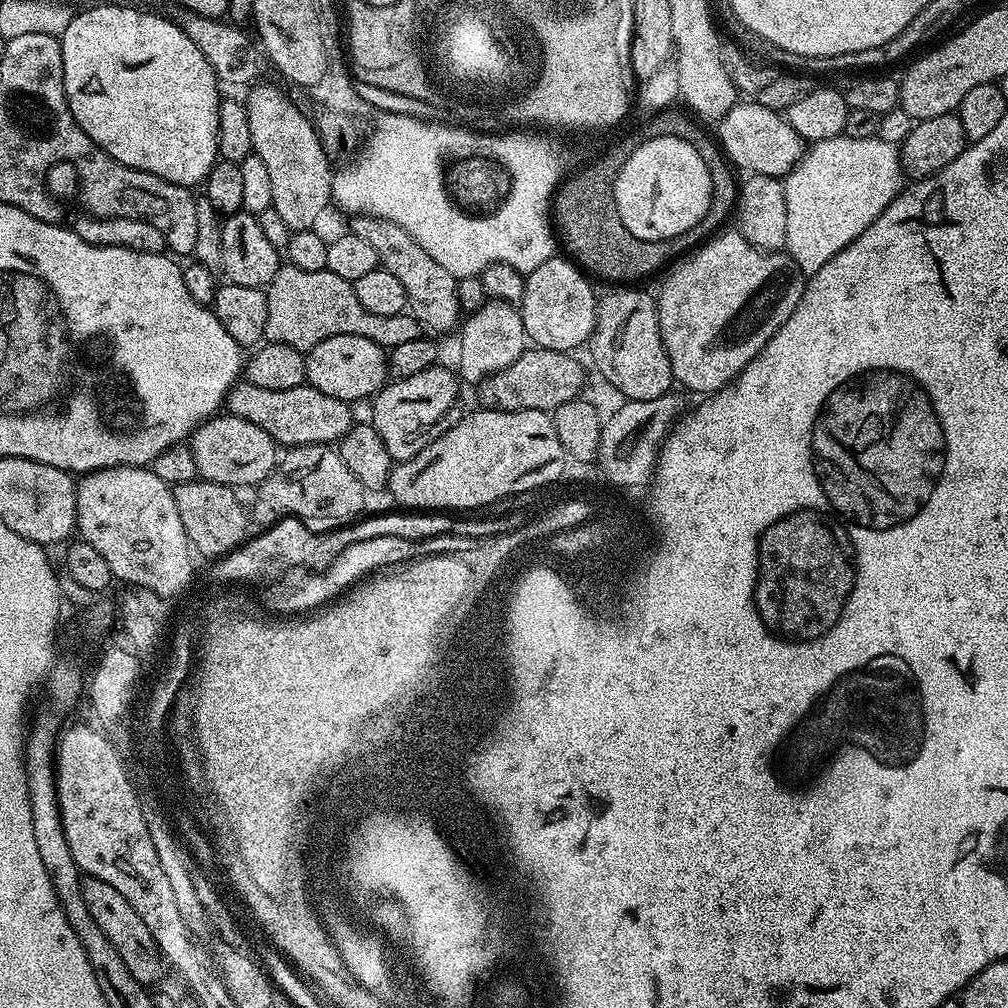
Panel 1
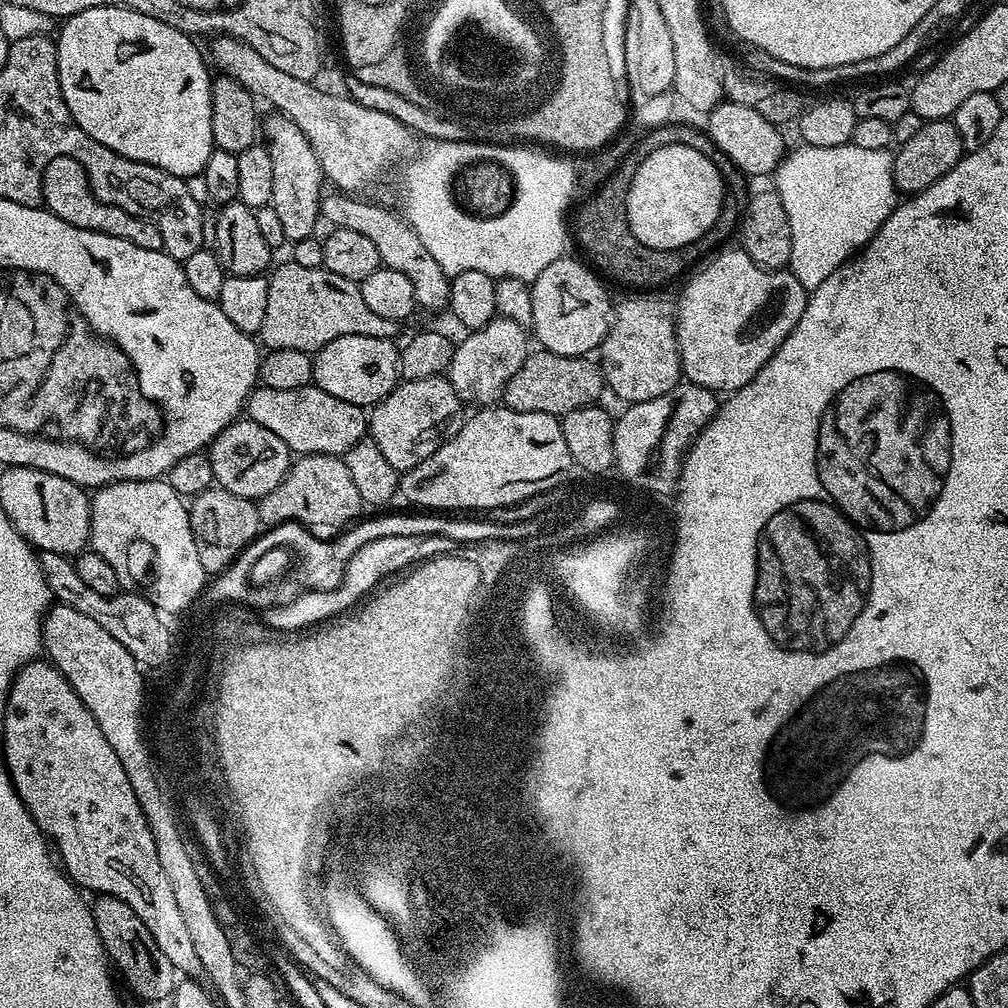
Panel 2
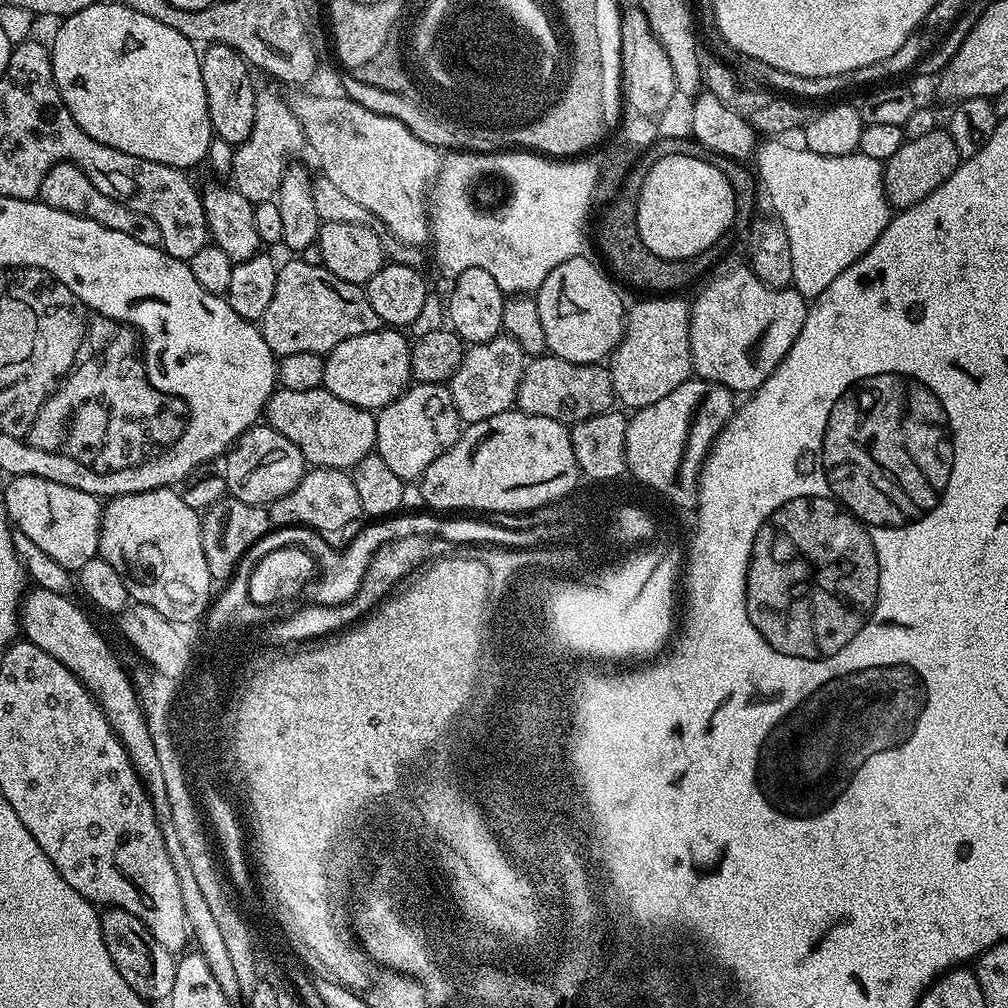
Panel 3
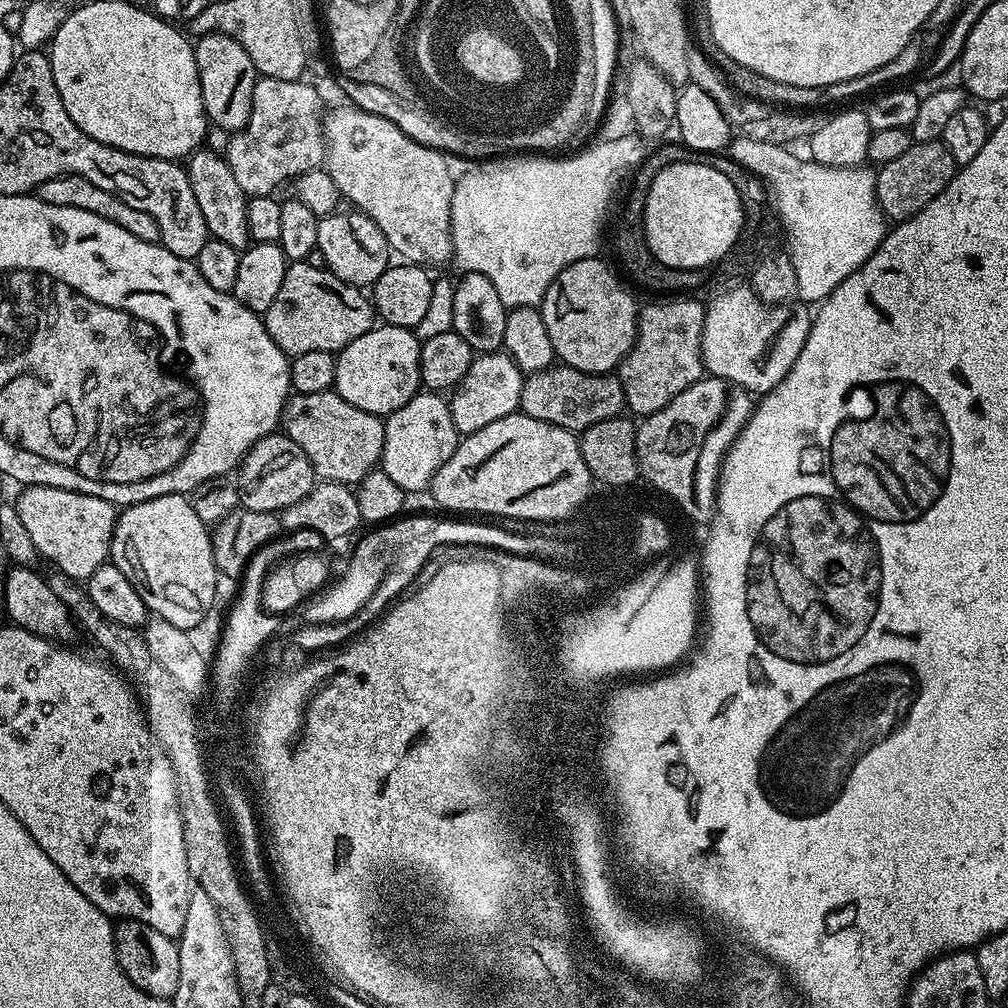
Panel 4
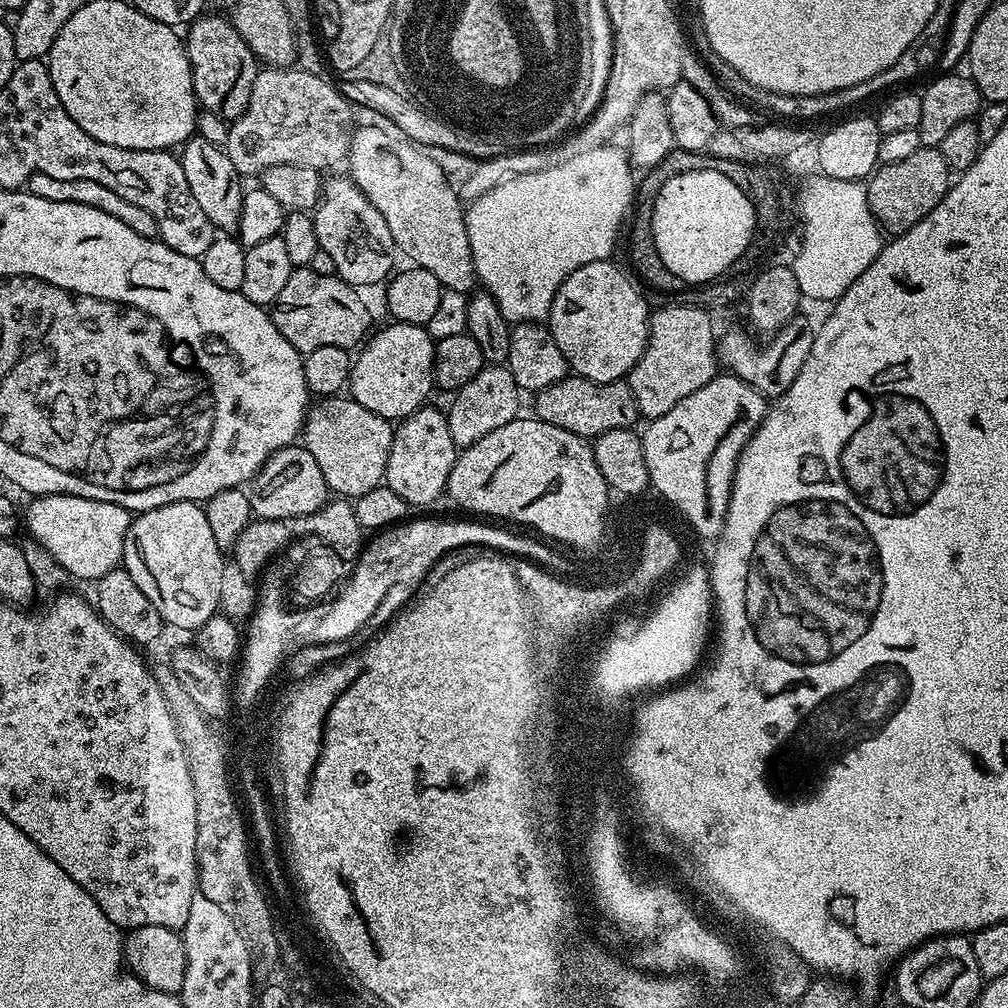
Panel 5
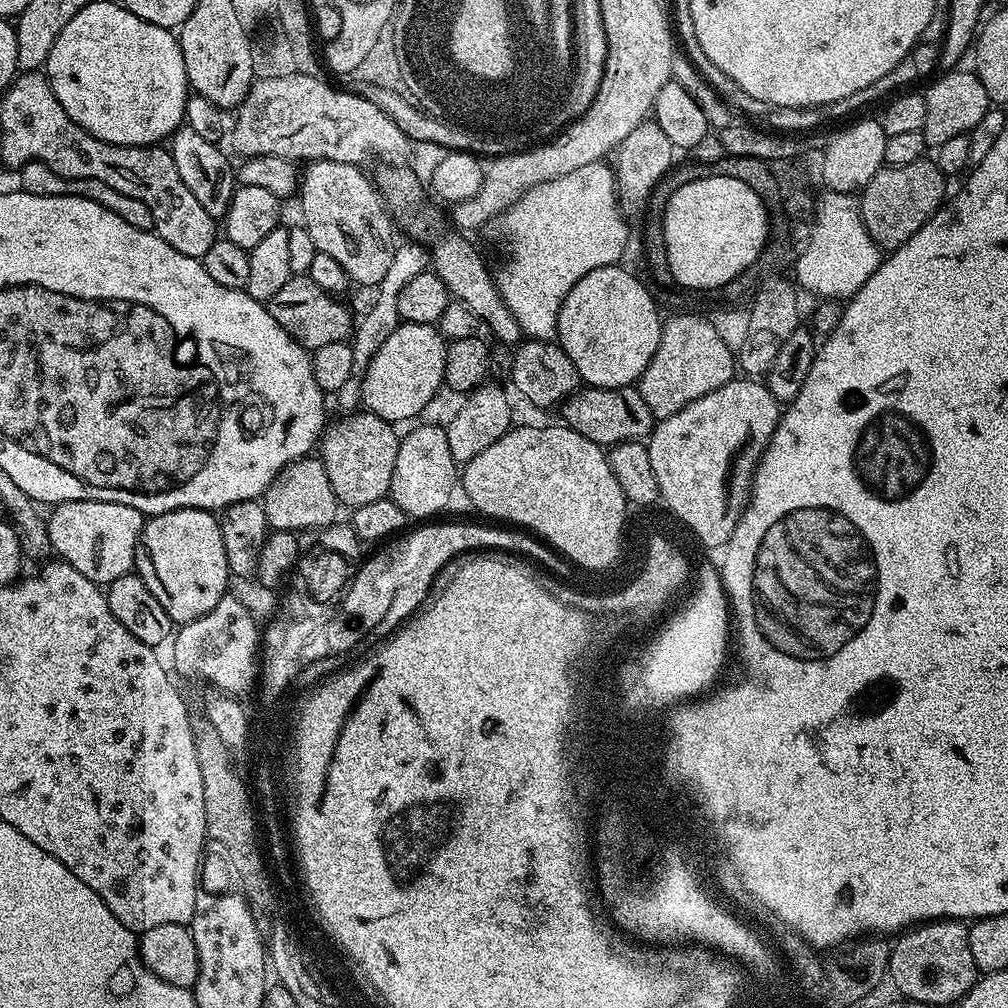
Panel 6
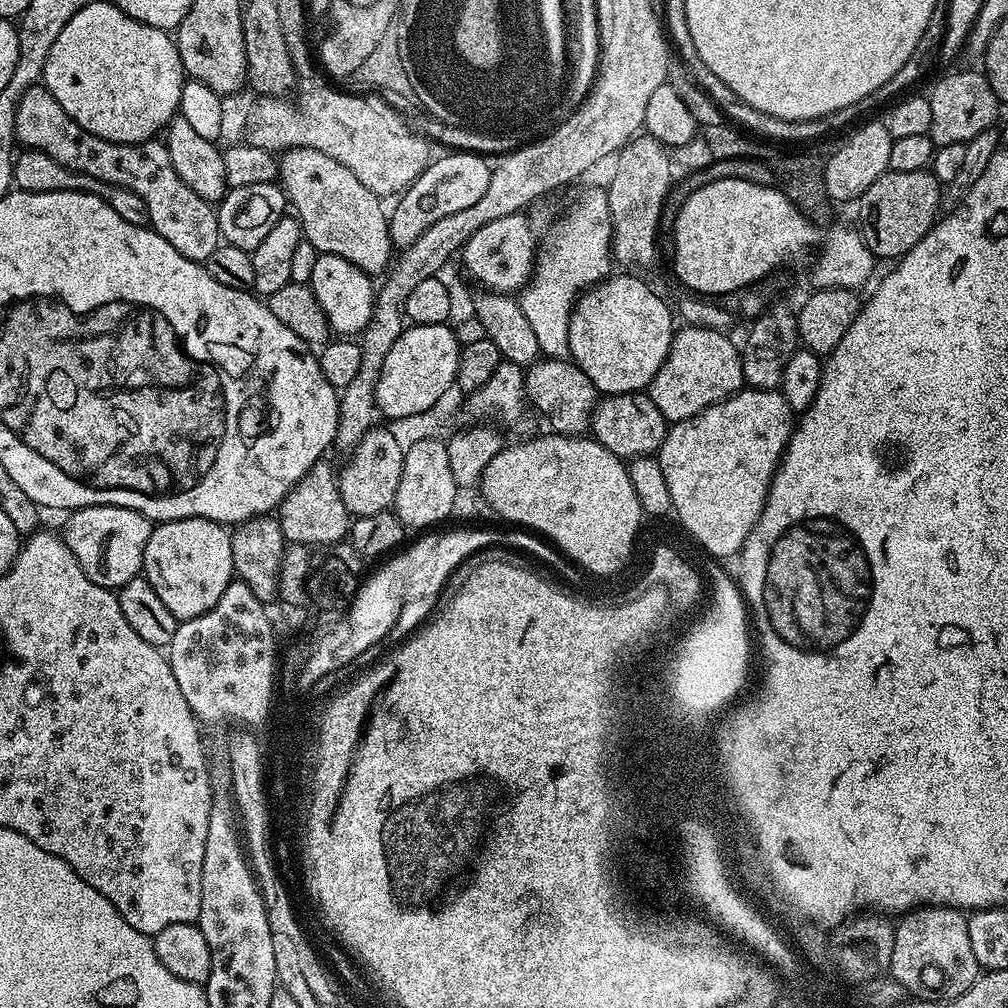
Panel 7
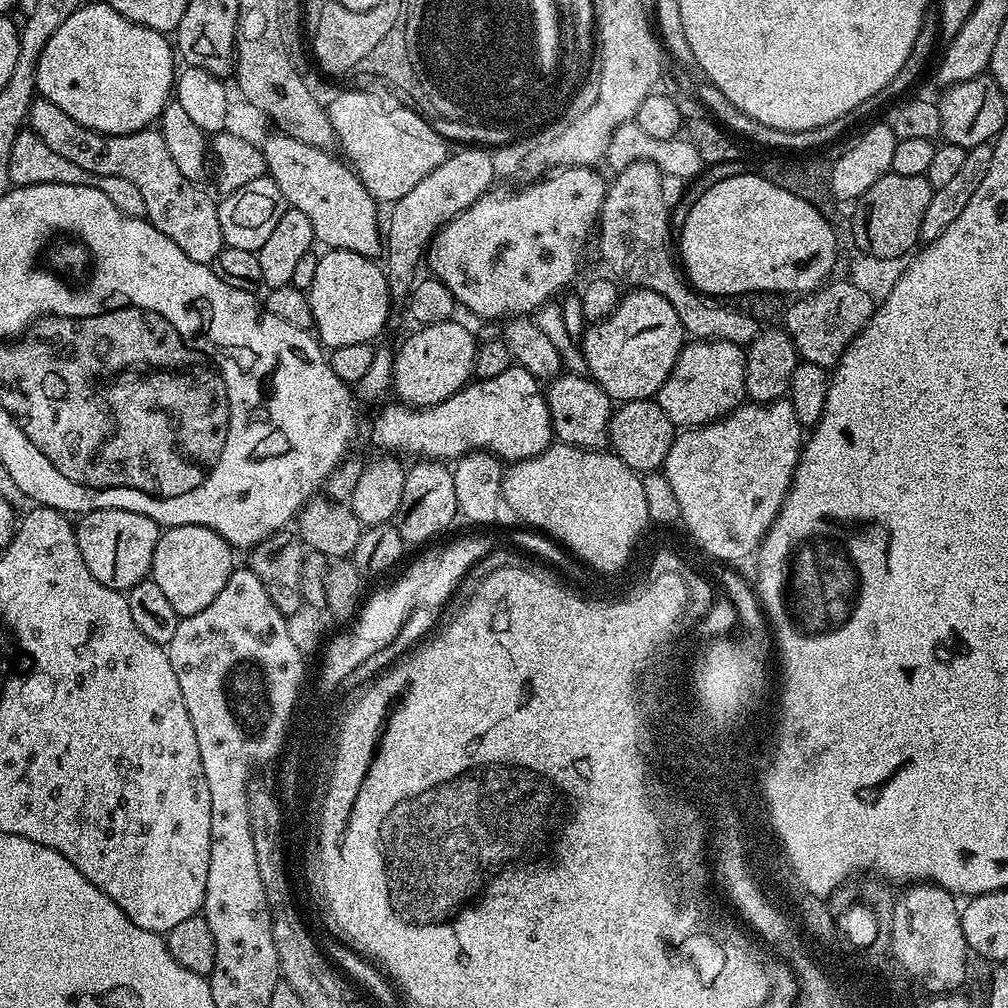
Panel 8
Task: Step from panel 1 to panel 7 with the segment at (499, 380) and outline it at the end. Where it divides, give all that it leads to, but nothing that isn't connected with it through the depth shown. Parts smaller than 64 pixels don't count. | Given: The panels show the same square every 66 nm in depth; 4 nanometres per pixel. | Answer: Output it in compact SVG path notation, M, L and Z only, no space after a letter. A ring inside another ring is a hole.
M627 392L617 396L605 395L597 399L592 409L591 439L597 440L606 450L621 458L652 456L659 453L670 424L662 410L644 392Z

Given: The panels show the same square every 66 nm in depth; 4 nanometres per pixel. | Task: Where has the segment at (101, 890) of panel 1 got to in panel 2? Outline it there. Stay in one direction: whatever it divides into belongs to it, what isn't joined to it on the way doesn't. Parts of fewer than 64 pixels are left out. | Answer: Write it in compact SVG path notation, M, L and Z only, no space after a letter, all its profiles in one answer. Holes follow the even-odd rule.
M97 895L91 901L94 926L98 930L98 938L104 947L104 954L114 965L115 971L124 975L124 980L144 1000L167 1001L176 990L178 973L176 967L162 954L158 942L154 942L154 934L146 930L146 922L122 902L122 898Z

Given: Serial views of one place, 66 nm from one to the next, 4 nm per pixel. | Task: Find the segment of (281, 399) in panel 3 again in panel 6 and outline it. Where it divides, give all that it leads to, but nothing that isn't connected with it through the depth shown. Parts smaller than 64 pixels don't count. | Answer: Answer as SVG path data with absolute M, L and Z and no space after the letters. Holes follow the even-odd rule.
M357 410L347 418L340 418L344 420L336 420L325 427L319 441L318 441L318 456L319 459L323 460L324 465L326 466L326 478L330 478L330 486L334 490L336 495L337 505L346 506L345 509L351 510L357 508L358 506L367 506L370 502L378 502L379 500L385 499L390 493L390 478L394 478L394 461L398 458L398 446L400 445L400 436L398 432L395 432L393 425L389 421L378 418L374 413L367 410Z

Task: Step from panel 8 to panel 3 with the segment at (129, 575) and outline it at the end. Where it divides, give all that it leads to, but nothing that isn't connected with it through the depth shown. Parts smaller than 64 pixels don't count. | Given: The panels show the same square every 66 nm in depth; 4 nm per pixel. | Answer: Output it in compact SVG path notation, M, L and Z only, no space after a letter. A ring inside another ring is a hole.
M12 476L9 481L4 488L2 502L15 531L26 534L30 542L35 542L46 554L50 554L50 558L54 558L54 562L73 574L79 573L90 558L98 555L102 504L97 497L50 478Z

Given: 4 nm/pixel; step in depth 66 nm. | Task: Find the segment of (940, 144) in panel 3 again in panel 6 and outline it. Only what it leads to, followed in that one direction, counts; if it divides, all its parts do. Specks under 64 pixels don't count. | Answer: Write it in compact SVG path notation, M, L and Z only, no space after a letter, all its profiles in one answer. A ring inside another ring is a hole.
M928 158L909 162L907 166L880 168L858 196L860 217L873 242L881 250L891 250L914 238L914 234L918 234L918 230L922 230L926 221L945 203L944 183L944 173Z

